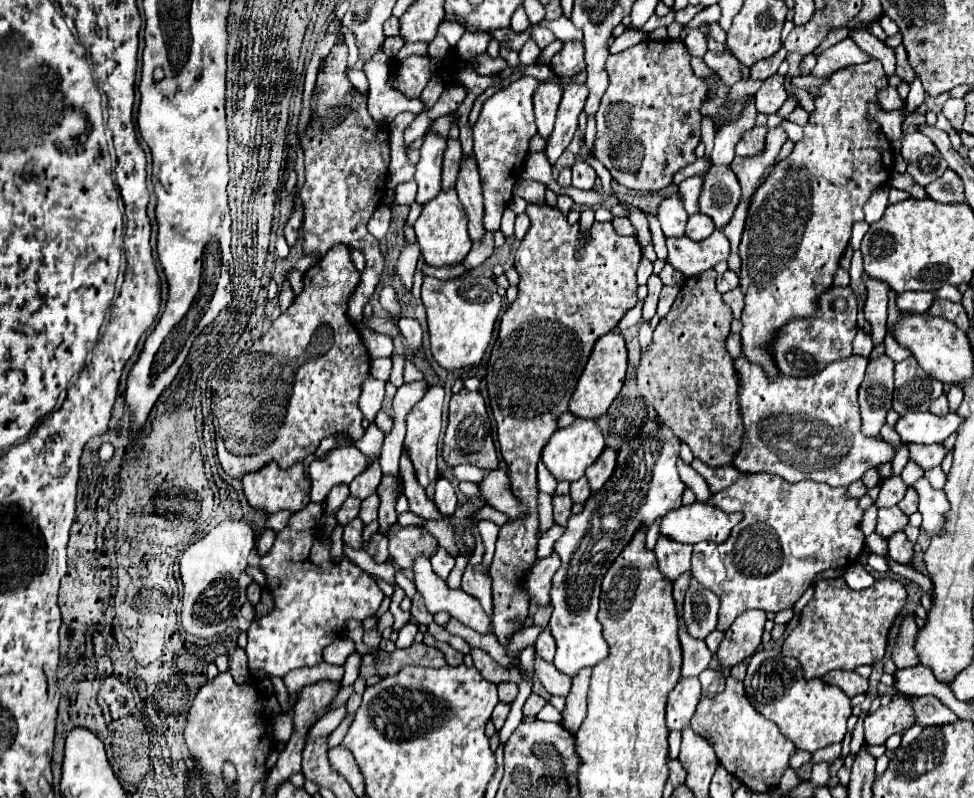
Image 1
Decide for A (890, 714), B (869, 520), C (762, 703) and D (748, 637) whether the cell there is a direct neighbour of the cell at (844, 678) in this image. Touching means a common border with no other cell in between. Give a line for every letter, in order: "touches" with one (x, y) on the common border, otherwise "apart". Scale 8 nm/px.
A: apart
B: apart
C: touches (838, 686)
D: apart

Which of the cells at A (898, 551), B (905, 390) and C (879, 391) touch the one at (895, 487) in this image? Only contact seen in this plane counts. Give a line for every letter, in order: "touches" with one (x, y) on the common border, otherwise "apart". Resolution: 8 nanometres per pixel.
A: apart
B: apart
C: apart

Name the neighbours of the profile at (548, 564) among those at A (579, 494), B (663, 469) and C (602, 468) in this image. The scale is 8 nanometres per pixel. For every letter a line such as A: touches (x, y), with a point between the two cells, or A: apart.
A: apart
B: touches (553, 576)
C: apart

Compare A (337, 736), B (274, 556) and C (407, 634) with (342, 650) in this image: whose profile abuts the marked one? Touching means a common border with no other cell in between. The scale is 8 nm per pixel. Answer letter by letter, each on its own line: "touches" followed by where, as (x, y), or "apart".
A: apart
B: touches (327, 645)
C: apart

